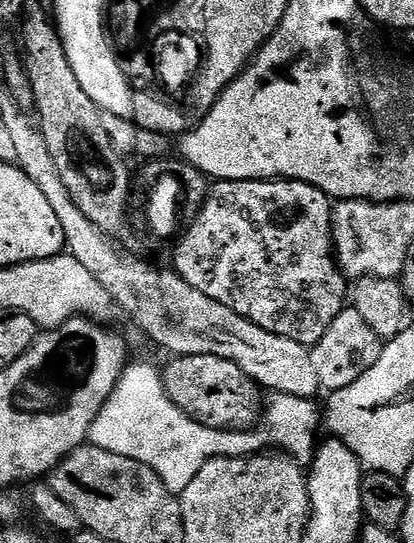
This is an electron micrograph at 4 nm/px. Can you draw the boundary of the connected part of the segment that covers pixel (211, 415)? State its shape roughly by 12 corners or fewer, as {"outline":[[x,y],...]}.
{"outline":[[213,354],[162,369],[169,398],[206,428],[254,429],[265,396]]}

